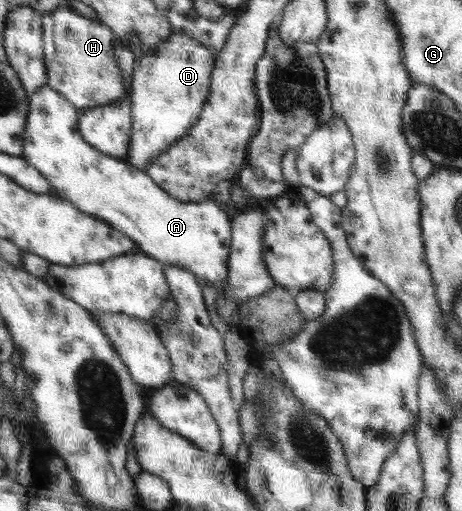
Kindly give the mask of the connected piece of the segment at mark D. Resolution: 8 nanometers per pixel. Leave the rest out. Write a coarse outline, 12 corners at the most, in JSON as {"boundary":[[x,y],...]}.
{"boundary":[[172,32],[135,56],[128,164],[198,122],[215,55]]}

